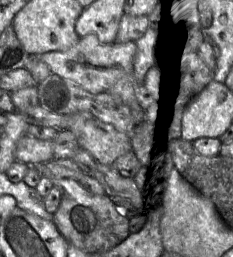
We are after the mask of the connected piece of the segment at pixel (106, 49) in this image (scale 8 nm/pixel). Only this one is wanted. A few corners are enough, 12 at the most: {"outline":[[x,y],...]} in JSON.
{"outline":[[90,34],[36,55],[96,94],[133,72],[136,44]]}

